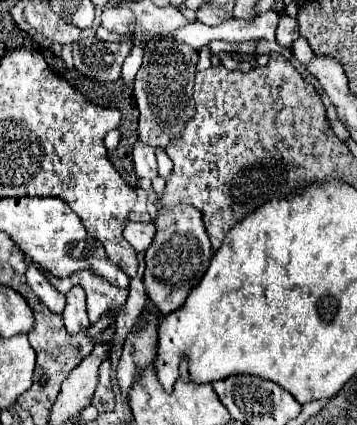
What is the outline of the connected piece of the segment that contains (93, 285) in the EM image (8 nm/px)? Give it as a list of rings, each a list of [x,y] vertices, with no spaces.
[[[76,271],[64,279],[56,279],[46,275],[52,287],[56,287],[60,293],[68,293],[74,285],[84,287],[86,299],[88,299],[88,317],[90,323],[96,323],[102,315],[106,315],[110,309],[114,309],[114,317],[124,305],[128,291],[126,289],[116,289],[112,283],[108,283],[104,277],[96,275],[94,271]]]

